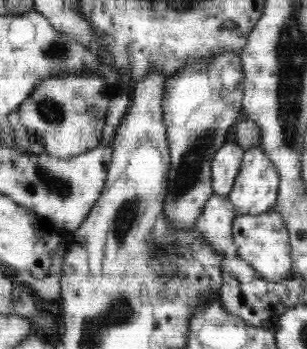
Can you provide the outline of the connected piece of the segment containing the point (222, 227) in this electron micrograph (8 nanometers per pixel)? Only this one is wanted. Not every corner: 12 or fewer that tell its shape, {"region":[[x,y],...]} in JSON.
{"region":[[213,192],[195,227],[216,253],[236,255],[236,209]]}

